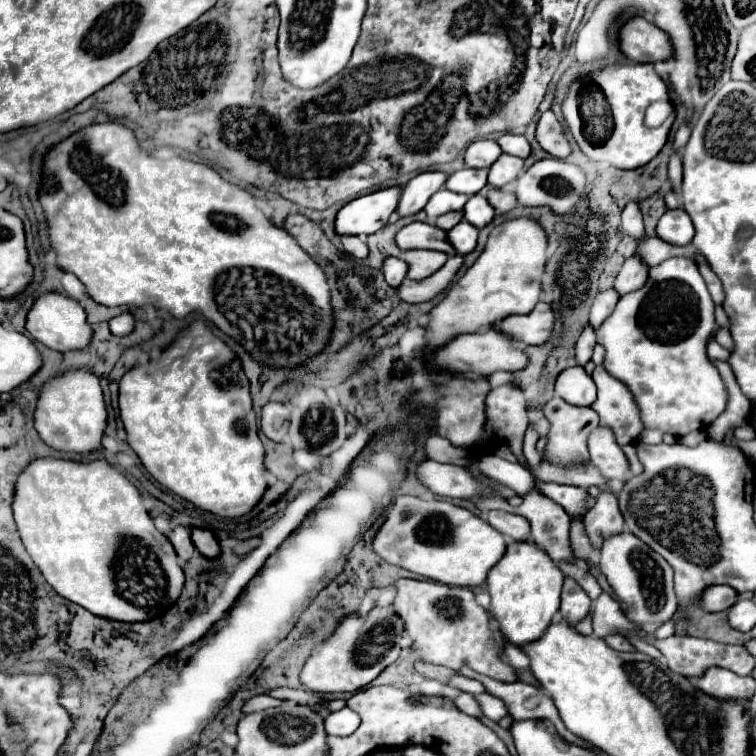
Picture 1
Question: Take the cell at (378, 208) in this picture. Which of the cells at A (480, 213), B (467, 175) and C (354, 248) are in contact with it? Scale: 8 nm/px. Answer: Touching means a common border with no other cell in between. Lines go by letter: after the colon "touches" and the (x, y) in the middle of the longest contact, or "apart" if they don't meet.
A: apart
B: apart
C: touches (354, 235)

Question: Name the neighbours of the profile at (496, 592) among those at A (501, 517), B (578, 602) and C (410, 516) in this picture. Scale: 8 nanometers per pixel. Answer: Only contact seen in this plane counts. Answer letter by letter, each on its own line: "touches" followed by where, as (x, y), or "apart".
A: touches (520, 541)
B: touches (560, 594)
C: touches (494, 565)

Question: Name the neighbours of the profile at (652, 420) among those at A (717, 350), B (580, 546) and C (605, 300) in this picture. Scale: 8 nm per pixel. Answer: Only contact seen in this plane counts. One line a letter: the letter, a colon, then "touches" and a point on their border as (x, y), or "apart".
A: touches (705, 351)
B: apart
C: touches (609, 315)

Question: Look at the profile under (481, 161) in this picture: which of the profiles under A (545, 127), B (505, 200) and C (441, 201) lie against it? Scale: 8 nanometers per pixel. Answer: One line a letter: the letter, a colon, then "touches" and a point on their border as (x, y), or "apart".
A: apart
B: apart
C: apart

